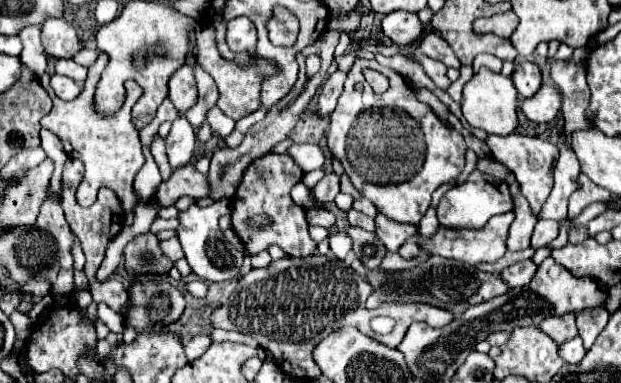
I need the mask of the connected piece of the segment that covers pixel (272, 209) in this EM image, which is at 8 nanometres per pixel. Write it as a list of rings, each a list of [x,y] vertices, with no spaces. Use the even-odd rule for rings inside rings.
[[[278,157],[276,171],[246,171],[246,177],[242,179],[242,185],[238,187],[234,199],[232,199],[232,229],[240,237],[240,241],[246,247],[246,255],[260,253],[268,249],[268,245],[276,243],[284,249],[290,257],[308,257],[316,251],[316,243],[308,235],[308,223],[306,223],[306,211],[298,207],[290,197],[290,187],[296,185],[302,179],[302,171],[290,163],[290,157]],[[280,179],[282,183],[274,183]],[[254,215],[266,215],[272,219],[270,225],[266,225],[266,239],[264,231],[260,229],[248,229],[248,219]]]

